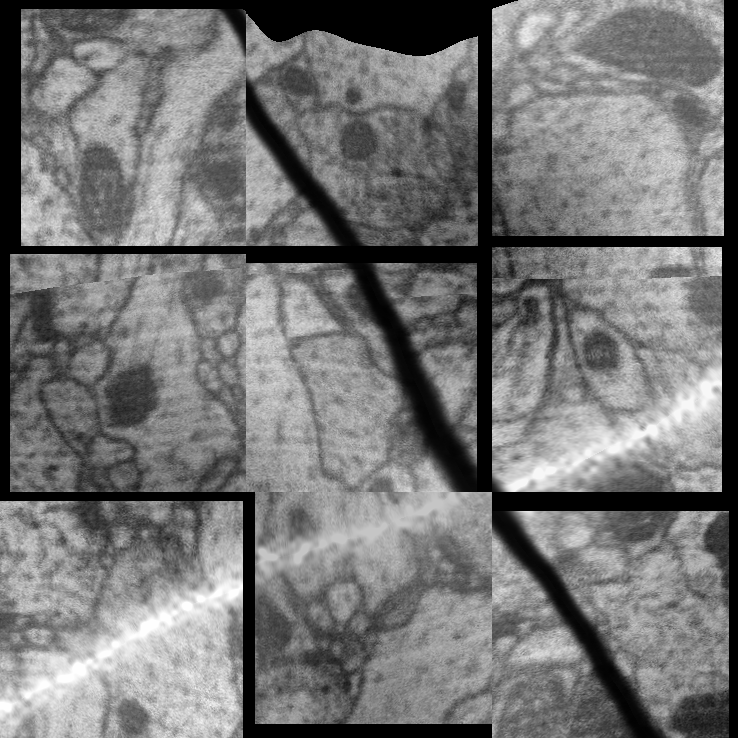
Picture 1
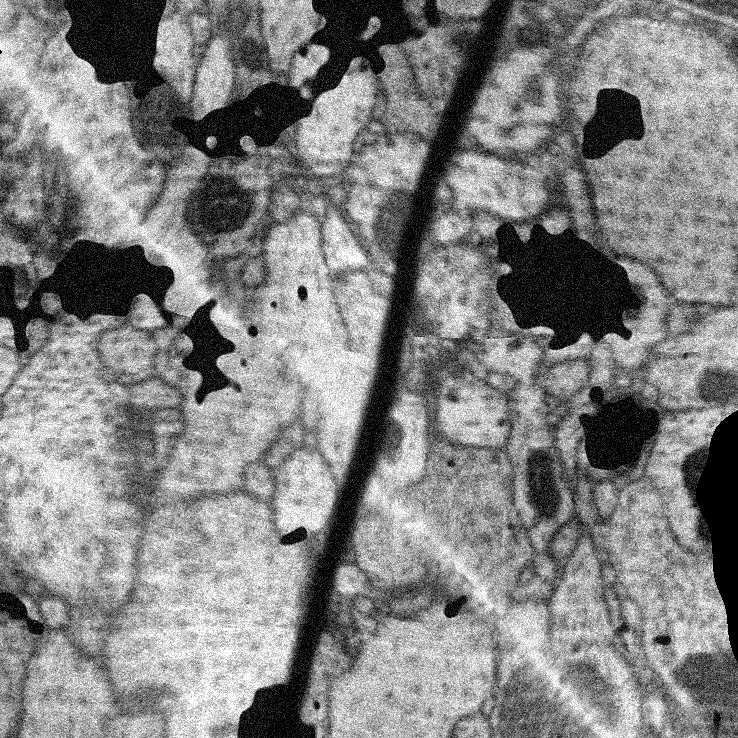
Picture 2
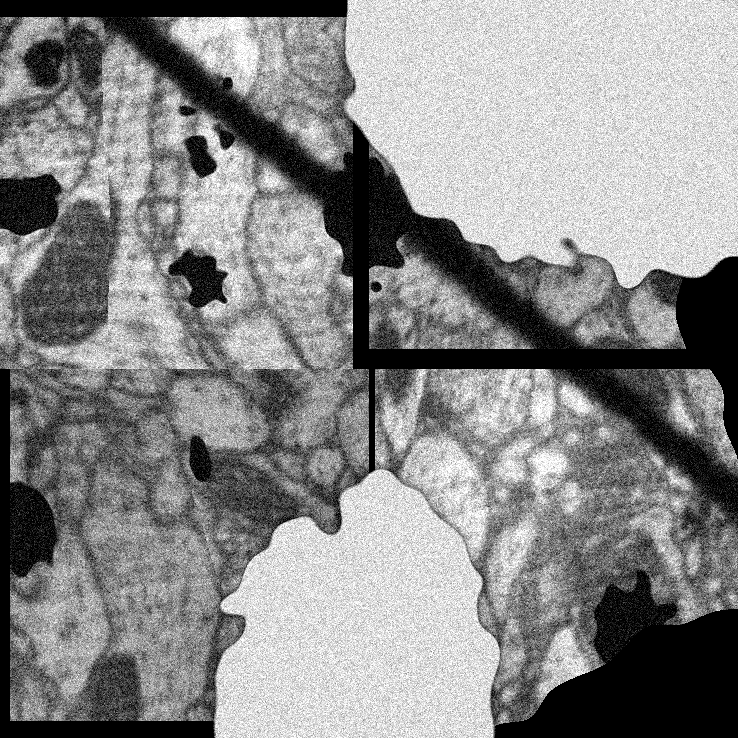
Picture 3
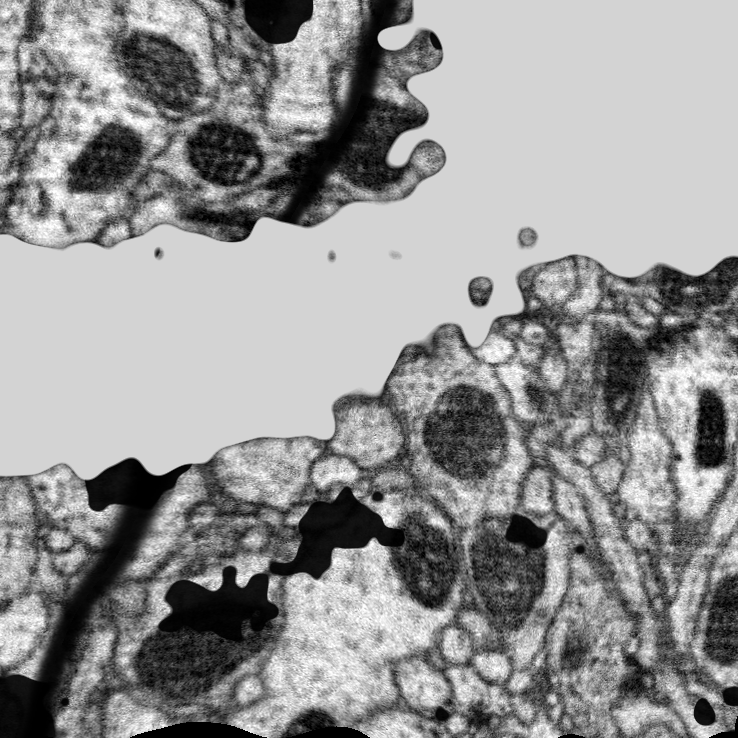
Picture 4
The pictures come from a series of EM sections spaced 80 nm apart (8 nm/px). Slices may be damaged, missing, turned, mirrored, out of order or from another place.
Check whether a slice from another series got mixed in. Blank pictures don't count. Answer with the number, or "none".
none

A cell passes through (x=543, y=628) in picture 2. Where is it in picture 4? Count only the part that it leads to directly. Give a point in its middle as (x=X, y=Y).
(x=538, y=498)

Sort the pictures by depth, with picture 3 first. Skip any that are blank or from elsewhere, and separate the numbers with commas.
3, 1, 2, 4

